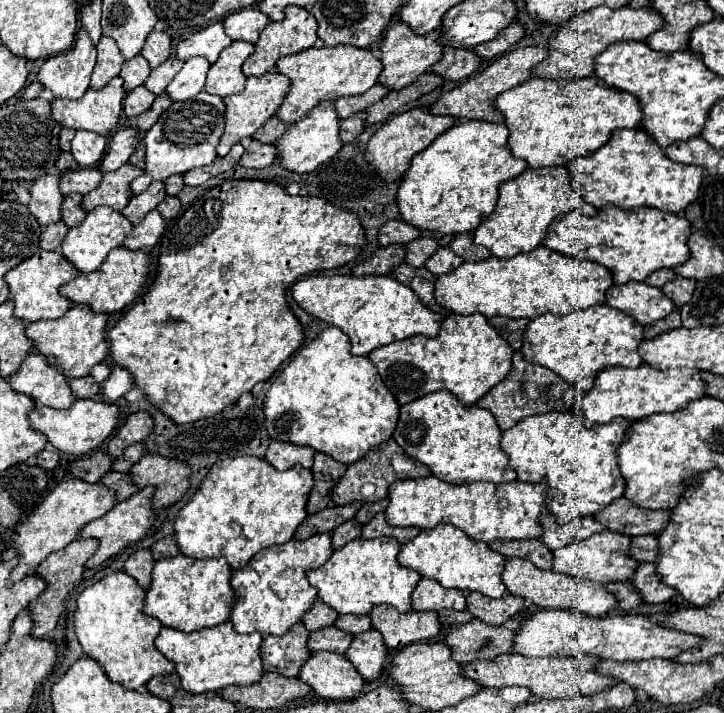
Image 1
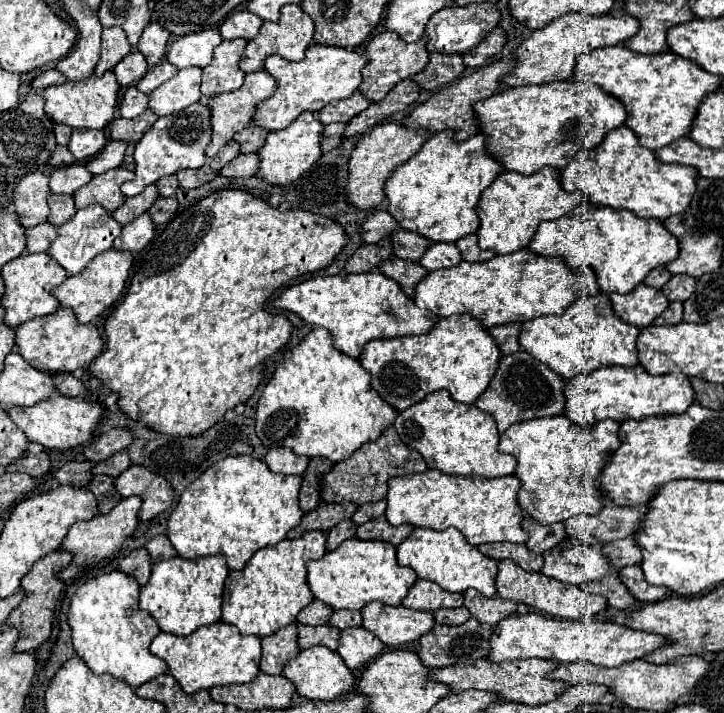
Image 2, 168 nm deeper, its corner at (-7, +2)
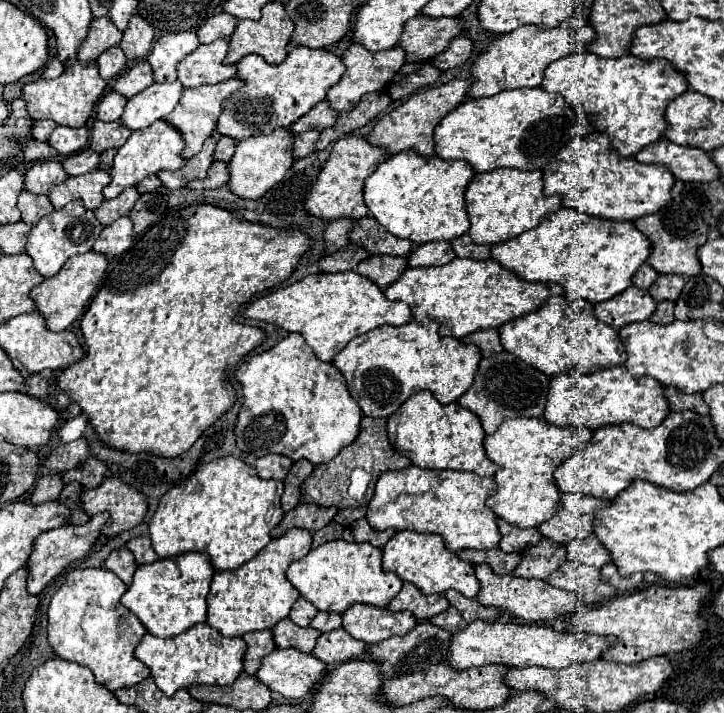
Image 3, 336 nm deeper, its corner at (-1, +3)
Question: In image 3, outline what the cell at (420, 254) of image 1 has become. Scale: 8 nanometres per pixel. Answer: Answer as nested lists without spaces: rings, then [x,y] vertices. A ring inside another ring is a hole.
[[[364,216],[356,220],[348,236],[352,244],[362,246],[370,254],[408,256],[412,248],[410,240],[402,240],[398,236],[392,236],[388,230],[382,230],[382,226],[372,216]]]

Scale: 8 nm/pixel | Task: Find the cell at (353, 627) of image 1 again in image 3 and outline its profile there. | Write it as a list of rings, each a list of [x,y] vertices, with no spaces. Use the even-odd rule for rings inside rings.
[[[318,612],[310,626],[316,628],[318,632],[330,632],[342,626],[342,616],[338,612]]]

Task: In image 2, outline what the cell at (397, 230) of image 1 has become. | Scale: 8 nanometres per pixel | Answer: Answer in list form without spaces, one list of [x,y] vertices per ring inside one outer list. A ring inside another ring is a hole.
[[[376,211],[364,221],[362,229],[364,229],[362,233],[364,243],[376,243],[384,237],[390,237],[396,229],[400,229],[400,225],[396,225],[396,219],[392,219],[388,211]]]

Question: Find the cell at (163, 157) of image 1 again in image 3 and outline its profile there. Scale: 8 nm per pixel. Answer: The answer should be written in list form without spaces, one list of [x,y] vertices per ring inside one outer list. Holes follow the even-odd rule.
[[[158,120],[158,122],[154,122],[148,128],[142,128],[138,132],[132,132],[132,136],[126,140],[126,144],[116,150],[116,156],[114,156],[114,162],[112,162],[112,168],[110,168],[112,180],[102,190],[104,198],[106,200],[116,198],[124,188],[136,186],[140,180],[144,180],[146,176],[156,174],[160,170],[178,170],[184,164],[184,158],[180,156],[182,146],[184,146],[184,140],[182,140],[180,132],[174,130],[164,120]]]

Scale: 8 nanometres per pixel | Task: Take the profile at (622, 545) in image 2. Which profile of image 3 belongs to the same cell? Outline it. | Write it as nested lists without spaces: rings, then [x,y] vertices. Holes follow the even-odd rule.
[[[594,536],[572,540],[566,546],[566,550],[568,550],[566,558],[570,562],[582,562],[582,564],[588,564],[594,568],[602,568],[604,564],[610,562],[610,554],[604,550],[604,546]]]

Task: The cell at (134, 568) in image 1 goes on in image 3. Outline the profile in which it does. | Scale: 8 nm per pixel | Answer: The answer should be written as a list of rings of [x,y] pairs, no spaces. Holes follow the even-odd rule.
[[[126,546],[112,550],[110,556],[106,558],[104,566],[106,566],[110,572],[114,572],[126,586],[130,586],[132,576],[134,576],[134,572],[136,572],[136,568],[138,568],[136,562],[134,562],[134,556],[130,554],[130,550],[128,550]]]

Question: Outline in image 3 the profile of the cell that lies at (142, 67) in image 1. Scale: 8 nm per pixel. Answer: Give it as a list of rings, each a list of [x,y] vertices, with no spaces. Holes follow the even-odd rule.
[[[112,46],[108,48],[106,52],[102,52],[102,56],[98,56],[98,70],[100,70],[100,76],[104,80],[112,80],[114,76],[118,76],[124,66],[126,66],[126,56],[124,52],[120,50],[120,46]]]

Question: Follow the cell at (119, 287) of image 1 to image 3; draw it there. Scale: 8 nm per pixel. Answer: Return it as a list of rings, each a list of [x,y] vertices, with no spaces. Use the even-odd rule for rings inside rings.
[[[86,252],[82,256],[70,258],[66,262],[66,266],[62,266],[62,270],[56,276],[42,280],[38,286],[34,286],[30,290],[30,298],[34,300],[36,310],[44,316],[48,330],[62,332],[74,320],[78,320],[84,314],[90,298],[98,290],[98,284],[102,280],[106,268],[108,268],[108,260],[102,254],[98,254],[98,252]]]

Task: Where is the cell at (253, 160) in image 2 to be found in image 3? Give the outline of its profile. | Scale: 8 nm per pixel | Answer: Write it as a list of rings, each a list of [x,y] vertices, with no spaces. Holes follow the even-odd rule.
[[[214,162],[206,174],[206,178],[202,180],[202,188],[220,188],[228,182],[228,168],[226,162]]]

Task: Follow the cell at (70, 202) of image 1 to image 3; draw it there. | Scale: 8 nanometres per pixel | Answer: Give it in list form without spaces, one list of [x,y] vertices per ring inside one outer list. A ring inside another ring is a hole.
[[[26,190],[18,196],[18,208],[22,212],[22,222],[26,222],[26,224],[34,224],[42,216],[46,216],[54,210],[48,196],[36,196],[36,194],[30,194]]]

